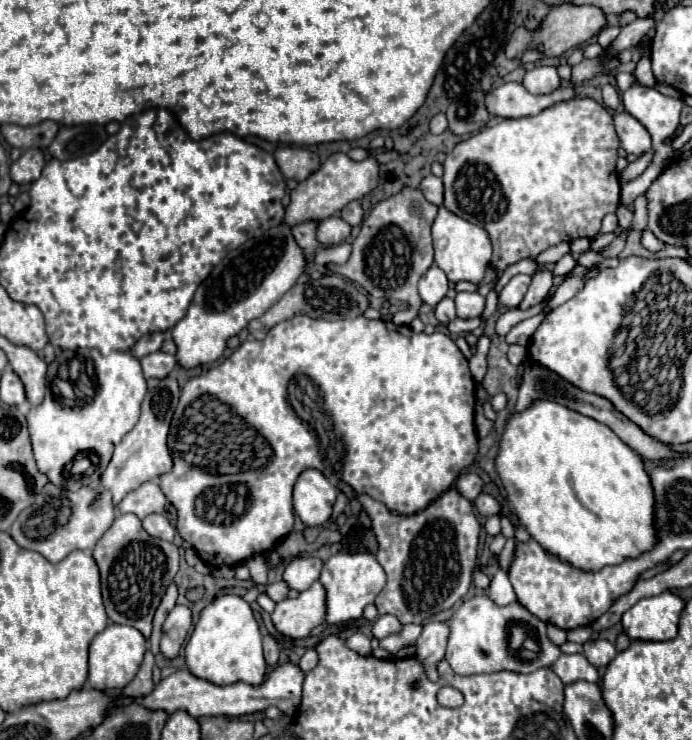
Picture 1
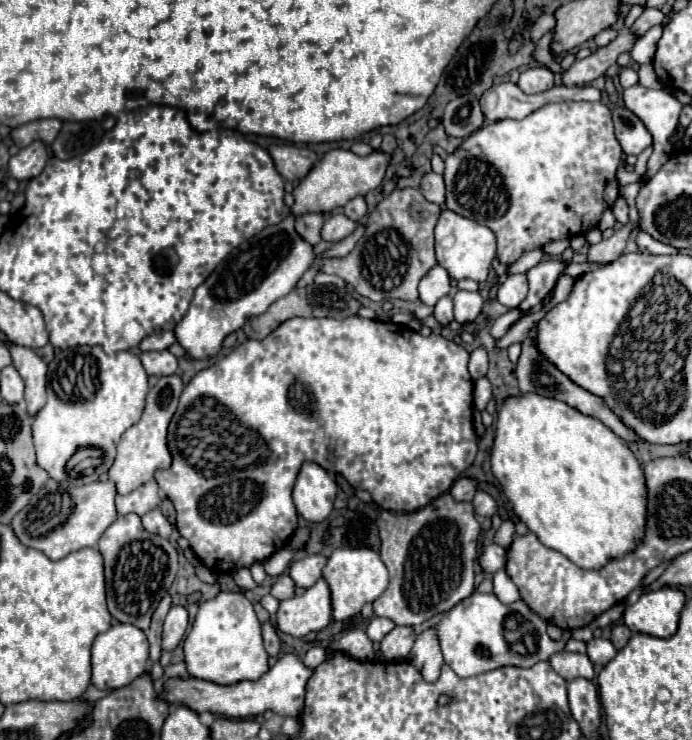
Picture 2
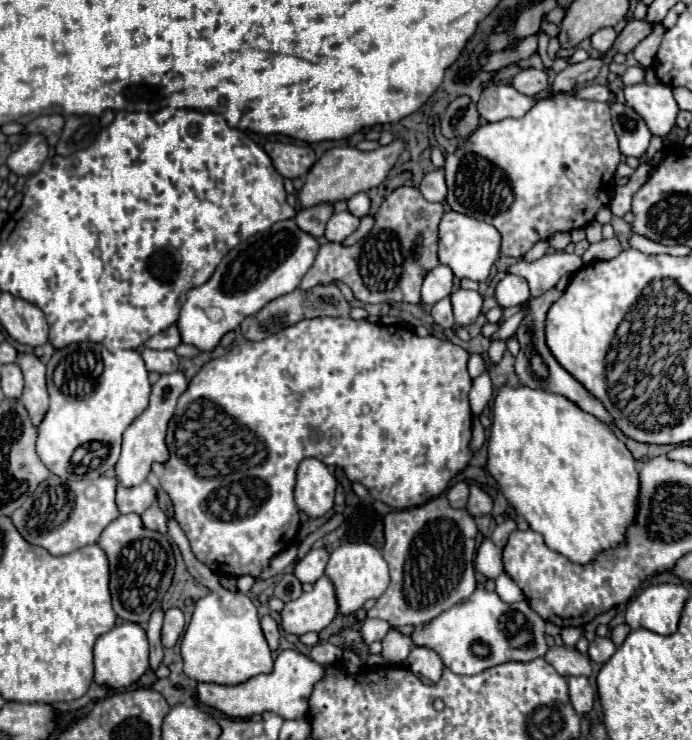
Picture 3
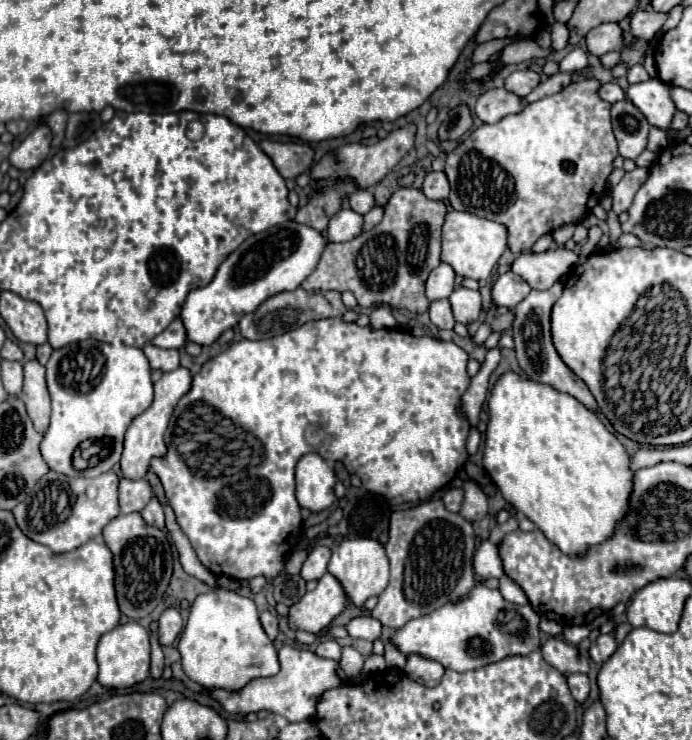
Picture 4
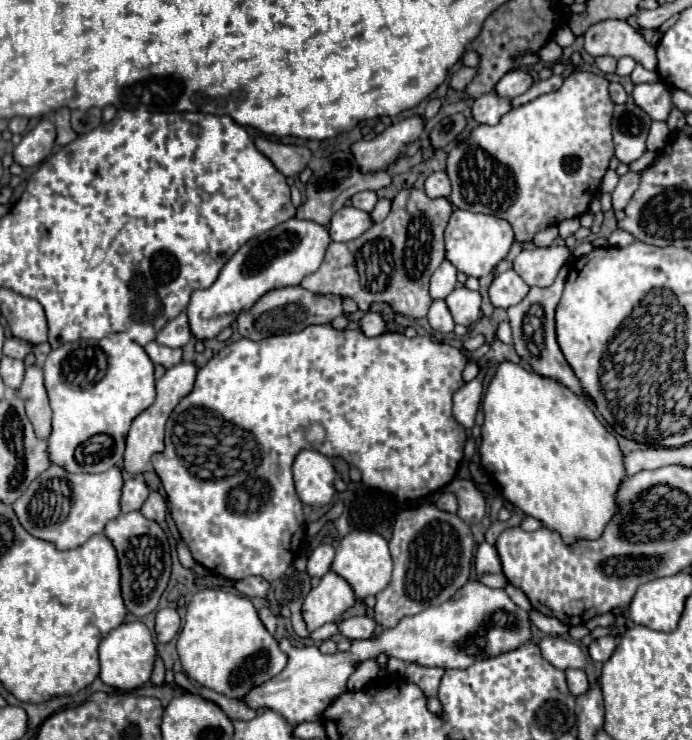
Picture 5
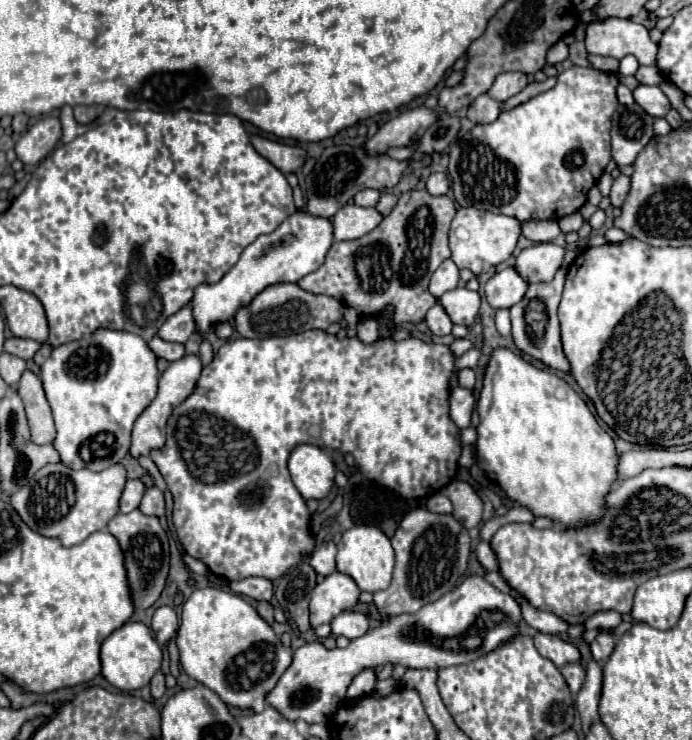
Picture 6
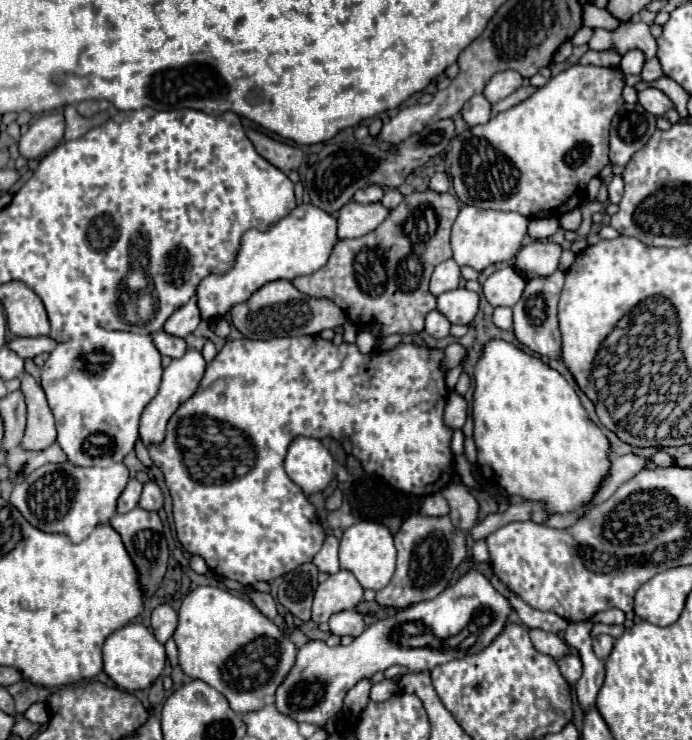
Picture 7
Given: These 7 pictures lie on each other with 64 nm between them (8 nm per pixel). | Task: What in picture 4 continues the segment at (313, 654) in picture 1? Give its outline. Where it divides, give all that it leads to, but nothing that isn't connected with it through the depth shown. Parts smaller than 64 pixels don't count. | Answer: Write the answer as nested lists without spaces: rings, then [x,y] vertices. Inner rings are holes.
[[[326,638],[326,640],[320,640],[320,644],[316,646],[316,654],[322,656],[322,658],[332,658],[332,660],[340,660],[340,646],[336,640],[332,638]]]

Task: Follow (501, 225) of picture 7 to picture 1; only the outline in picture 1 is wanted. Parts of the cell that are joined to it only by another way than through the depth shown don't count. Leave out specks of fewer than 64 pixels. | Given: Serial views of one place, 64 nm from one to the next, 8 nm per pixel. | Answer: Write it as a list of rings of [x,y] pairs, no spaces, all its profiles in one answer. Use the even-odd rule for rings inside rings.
[[[440,206],[434,226],[432,226],[432,238],[434,238],[436,266],[446,272],[450,282],[468,280],[468,282],[478,284],[484,278],[484,272],[492,258],[492,242],[488,240],[488,232],[484,232],[484,228],[480,228],[480,226],[456,216],[454,212],[446,210],[444,206]]]

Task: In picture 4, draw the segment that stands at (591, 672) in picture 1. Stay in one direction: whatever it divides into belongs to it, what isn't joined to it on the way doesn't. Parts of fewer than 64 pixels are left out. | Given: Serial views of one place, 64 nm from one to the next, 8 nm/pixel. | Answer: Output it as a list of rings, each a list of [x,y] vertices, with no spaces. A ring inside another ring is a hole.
[[[548,638],[542,644],[542,656],[548,664],[552,664],[556,670],[562,674],[572,674],[572,672],[588,672],[588,658],[584,658],[576,646],[568,644],[562,638]]]

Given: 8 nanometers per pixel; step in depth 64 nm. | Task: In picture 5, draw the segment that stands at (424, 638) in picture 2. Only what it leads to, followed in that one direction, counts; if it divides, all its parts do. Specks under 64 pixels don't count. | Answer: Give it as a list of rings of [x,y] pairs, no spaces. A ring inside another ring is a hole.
[[[408,664],[406,674],[404,674],[406,682],[414,682],[416,686],[420,686],[424,696],[428,698],[428,710],[438,716],[442,716],[442,704],[440,704],[436,692],[438,692],[442,674],[444,674],[442,668],[426,668],[426,666],[418,666],[418,664]]]

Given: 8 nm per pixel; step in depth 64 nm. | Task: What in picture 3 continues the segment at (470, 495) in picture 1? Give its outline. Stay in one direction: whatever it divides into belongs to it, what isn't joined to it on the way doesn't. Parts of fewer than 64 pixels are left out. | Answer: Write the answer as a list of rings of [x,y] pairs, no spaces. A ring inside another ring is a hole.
[[[456,482],[448,490],[446,498],[452,504],[452,508],[464,508],[466,506],[466,500],[468,500],[468,484],[466,482]]]

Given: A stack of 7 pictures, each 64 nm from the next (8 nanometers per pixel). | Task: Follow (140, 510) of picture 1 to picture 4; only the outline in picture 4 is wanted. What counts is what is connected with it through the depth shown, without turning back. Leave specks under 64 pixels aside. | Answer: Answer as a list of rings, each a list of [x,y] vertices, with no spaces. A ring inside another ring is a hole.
[[[120,478],[120,510],[124,514],[140,512],[152,498],[152,488],[146,480]]]

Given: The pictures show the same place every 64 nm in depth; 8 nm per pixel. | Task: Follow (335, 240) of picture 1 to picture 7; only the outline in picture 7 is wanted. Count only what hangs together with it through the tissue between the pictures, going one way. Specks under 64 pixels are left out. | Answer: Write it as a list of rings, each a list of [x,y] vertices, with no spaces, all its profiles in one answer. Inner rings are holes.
[[[350,200],[338,212],[338,238],[360,238],[372,232],[390,214],[382,202],[376,204],[356,204]]]

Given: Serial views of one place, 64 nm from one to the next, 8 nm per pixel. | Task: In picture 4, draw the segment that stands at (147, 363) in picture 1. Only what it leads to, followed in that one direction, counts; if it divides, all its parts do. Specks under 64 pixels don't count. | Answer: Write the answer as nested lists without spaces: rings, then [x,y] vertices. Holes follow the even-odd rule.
[[[146,344],[142,350],[144,350],[146,358],[150,360],[152,370],[158,368],[162,372],[170,372],[170,370],[176,370],[180,366],[178,350],[164,350],[164,348],[156,348],[154,344]]]

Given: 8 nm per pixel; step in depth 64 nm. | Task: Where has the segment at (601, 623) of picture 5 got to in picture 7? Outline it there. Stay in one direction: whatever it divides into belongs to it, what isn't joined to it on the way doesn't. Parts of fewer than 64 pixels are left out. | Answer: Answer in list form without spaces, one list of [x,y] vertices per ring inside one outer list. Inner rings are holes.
[[[610,608],[606,611],[599,612],[595,616],[593,616],[590,621],[594,624],[603,623],[606,625],[611,624],[623,624],[626,617],[623,611],[618,608]]]

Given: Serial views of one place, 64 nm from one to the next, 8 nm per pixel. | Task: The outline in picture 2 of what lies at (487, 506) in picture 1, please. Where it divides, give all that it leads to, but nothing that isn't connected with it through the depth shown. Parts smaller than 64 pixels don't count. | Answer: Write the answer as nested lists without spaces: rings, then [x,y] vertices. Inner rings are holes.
[[[476,490],[472,506],[474,506],[474,512],[480,516],[494,516],[496,514],[496,502],[492,500],[490,494],[486,494],[482,490]]]

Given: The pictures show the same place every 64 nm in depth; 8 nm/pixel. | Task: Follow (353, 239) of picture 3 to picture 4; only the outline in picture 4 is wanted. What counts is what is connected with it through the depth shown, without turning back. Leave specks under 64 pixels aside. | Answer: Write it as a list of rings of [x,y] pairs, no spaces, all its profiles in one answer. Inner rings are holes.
[[[374,206],[366,216],[364,216],[364,232],[372,230],[384,216],[384,206]]]

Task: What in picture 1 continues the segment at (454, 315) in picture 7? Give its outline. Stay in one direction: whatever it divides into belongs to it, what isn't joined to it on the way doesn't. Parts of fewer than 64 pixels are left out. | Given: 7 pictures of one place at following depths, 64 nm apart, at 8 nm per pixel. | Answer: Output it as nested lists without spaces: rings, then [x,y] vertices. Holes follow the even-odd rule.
[[[458,292],[454,302],[456,302],[458,318],[464,318],[464,320],[476,318],[484,310],[484,296],[480,296],[478,292]]]

